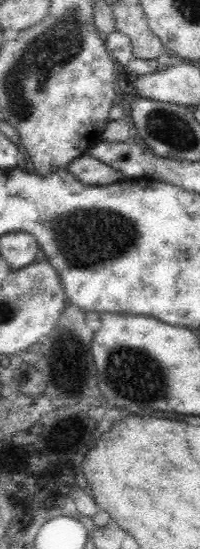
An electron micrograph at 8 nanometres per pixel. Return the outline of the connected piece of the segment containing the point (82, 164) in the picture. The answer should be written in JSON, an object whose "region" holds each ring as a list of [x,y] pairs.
{"region":[[[88,152],[74,158],[67,165],[67,169],[86,185],[107,185],[125,179],[121,171],[93,158]]]}

